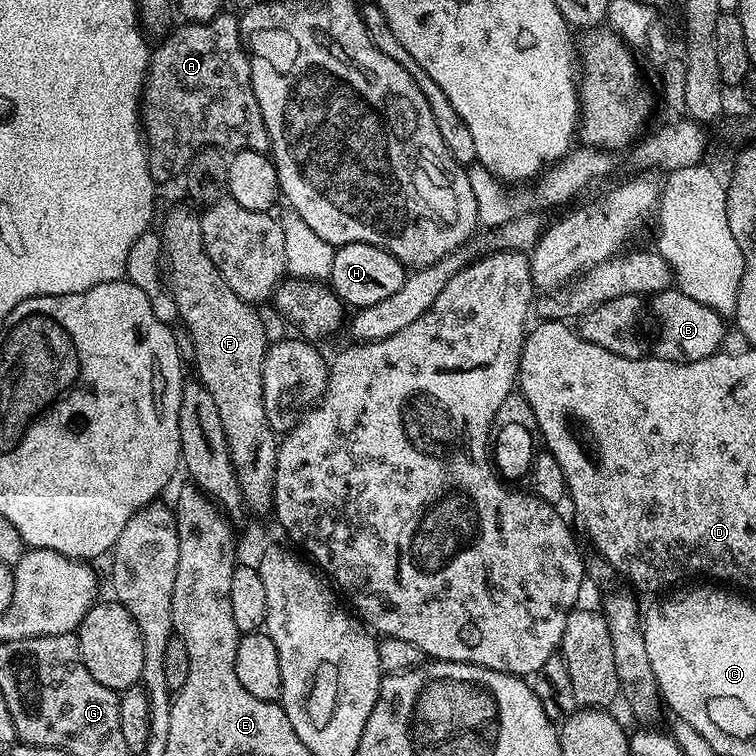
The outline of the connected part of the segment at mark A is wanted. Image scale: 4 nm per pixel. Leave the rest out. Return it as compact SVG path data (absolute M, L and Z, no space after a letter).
M224 10L213 20L184 22L181 25L181 28L173 27L157 43L161 44L151 49L150 71L140 102L142 131L150 149L148 169L160 186L175 176L176 179L183 177L188 163L202 148L219 148L225 154L245 150L267 153L270 148L266 122L262 118L258 98L254 98L249 55L240 40L239 19Z

